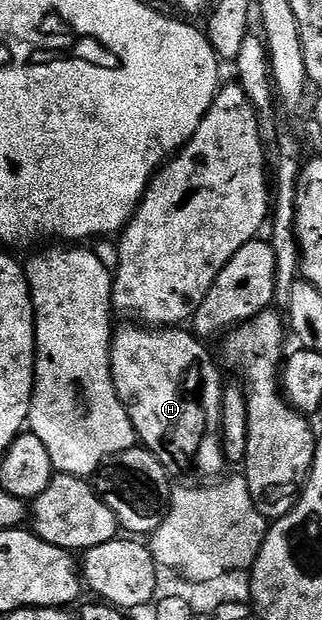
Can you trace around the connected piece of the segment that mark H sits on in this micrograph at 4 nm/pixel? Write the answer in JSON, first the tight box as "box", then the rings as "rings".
{"box":[109,325,227,481],"rings":[[[149,325],[129,326],[133,327],[118,326],[114,330],[109,360],[119,401],[123,401],[127,417],[131,417],[131,425],[135,425],[138,440],[148,451],[155,453],[166,471],[174,476],[198,475],[201,478],[198,480],[201,481],[220,476],[220,471],[227,467],[221,444],[223,382],[221,383],[221,375],[213,364],[212,353],[205,348],[208,346],[192,330],[181,331],[185,329],[177,325],[160,329]]]}

